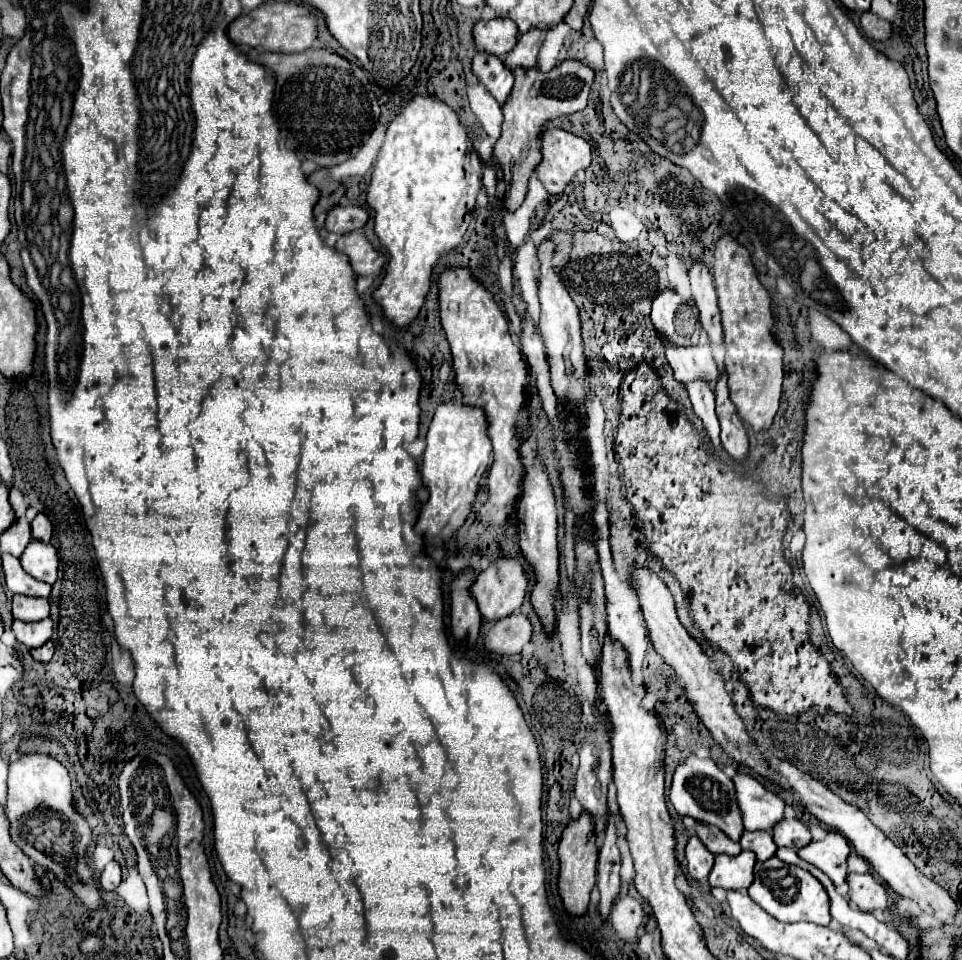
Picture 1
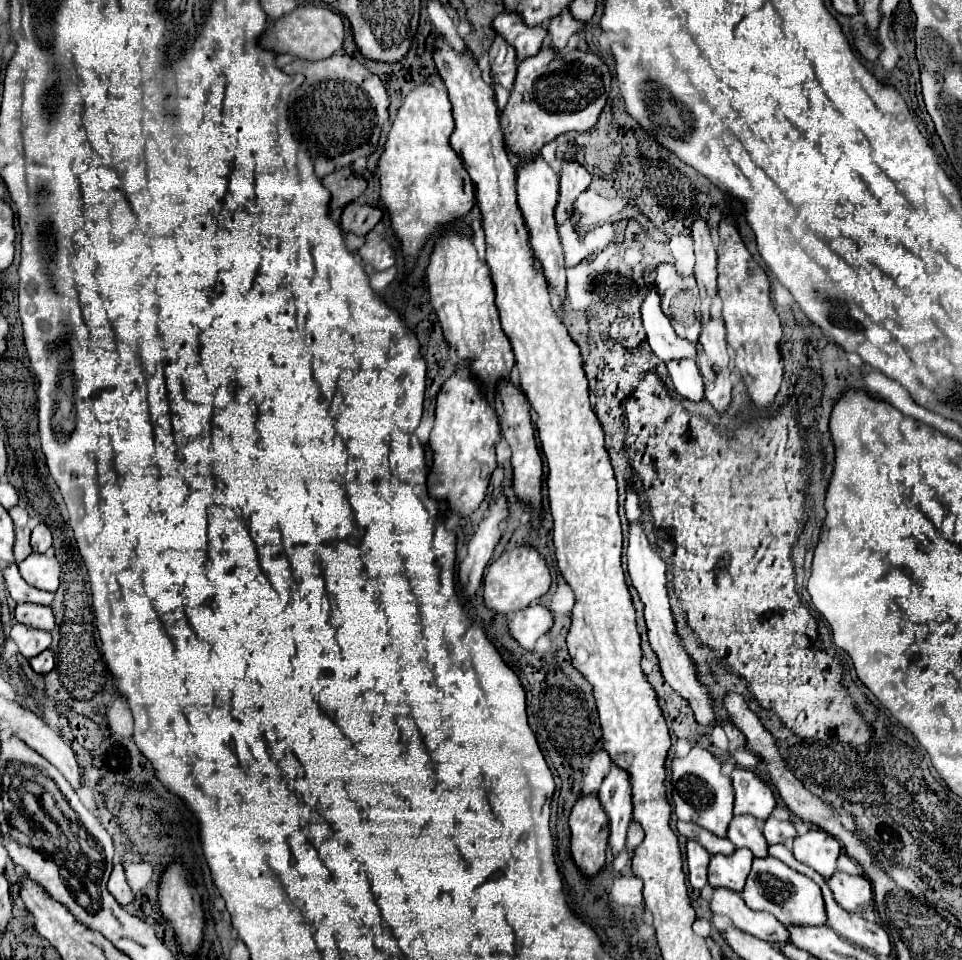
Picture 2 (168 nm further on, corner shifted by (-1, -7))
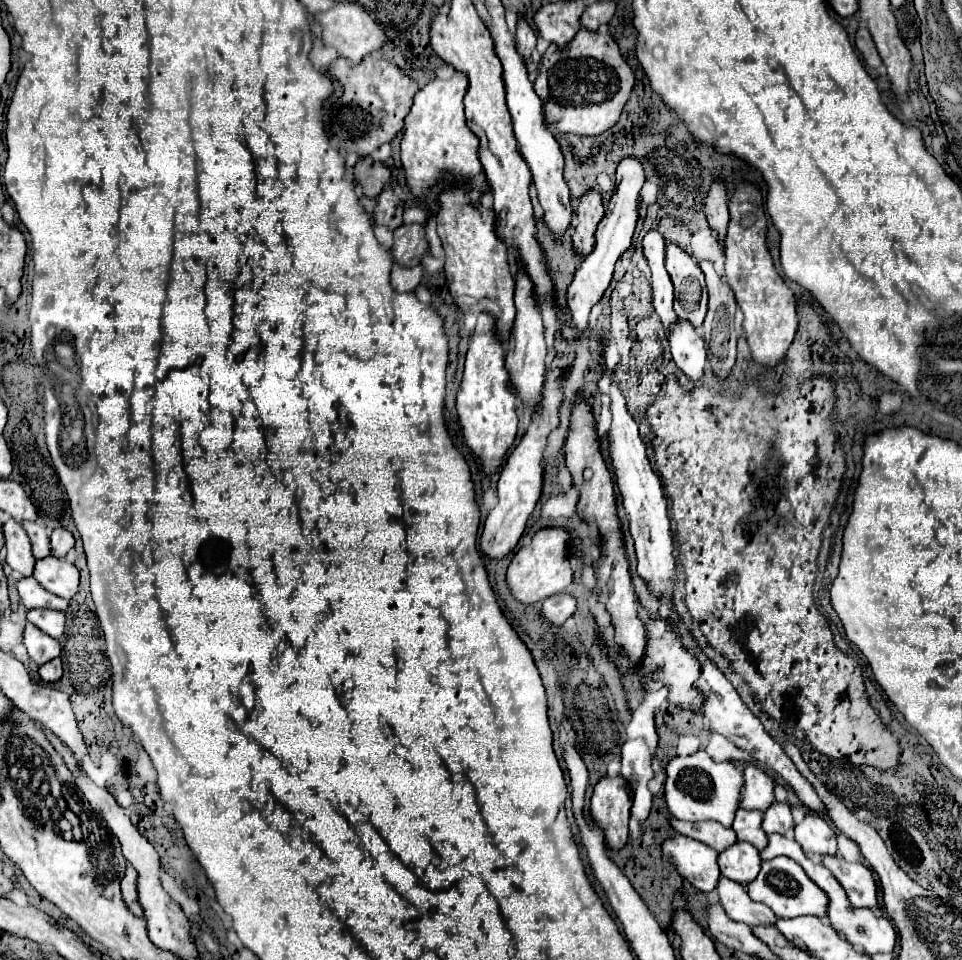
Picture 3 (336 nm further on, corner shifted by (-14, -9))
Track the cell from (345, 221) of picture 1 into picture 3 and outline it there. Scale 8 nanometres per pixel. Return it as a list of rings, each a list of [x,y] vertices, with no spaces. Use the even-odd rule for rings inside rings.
[[[385,188],[379,194],[379,204],[373,212],[373,220],[377,224],[389,226],[391,230],[403,224],[403,202],[393,194],[393,188]]]

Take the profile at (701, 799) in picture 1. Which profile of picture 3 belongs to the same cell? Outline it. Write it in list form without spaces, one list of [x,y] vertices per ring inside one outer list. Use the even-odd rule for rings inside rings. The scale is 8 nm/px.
[[[699,750],[691,756],[671,758],[665,772],[665,802],[671,816],[687,822],[717,820],[723,826],[731,826],[743,786],[743,772],[739,772],[731,762],[715,762],[705,750]]]

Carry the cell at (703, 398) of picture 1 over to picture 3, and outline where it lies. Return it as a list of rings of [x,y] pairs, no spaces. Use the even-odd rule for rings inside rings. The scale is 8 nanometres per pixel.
[[[677,318],[669,328],[669,346],[673,354],[673,362],[691,378],[699,380],[703,376],[707,364],[707,348],[703,336],[697,334],[693,324],[685,318]]]

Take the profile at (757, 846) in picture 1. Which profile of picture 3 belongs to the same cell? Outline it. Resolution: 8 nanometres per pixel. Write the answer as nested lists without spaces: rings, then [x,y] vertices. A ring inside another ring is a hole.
[[[739,808],[735,812],[733,830],[737,834],[737,840],[753,844],[757,850],[763,850],[767,846],[767,834],[761,830],[763,812],[761,810],[743,810]]]

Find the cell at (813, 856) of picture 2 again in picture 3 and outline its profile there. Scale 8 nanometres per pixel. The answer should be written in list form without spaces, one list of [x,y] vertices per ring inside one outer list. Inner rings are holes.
[[[815,812],[805,814],[803,822],[795,824],[795,838],[811,858],[833,856],[837,850],[833,828]]]

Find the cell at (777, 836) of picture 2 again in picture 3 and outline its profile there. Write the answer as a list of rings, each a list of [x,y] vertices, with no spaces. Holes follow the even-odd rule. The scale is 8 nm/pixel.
[[[773,802],[765,812],[763,812],[763,832],[779,832],[787,834],[793,828],[793,818],[791,818],[791,808],[787,802]]]

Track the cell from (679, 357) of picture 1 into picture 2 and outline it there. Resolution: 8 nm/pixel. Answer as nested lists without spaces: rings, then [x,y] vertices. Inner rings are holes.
[[[654,272],[646,274],[646,282],[650,284],[650,292],[646,294],[644,304],[642,304],[642,322],[646,328],[650,348],[664,362],[684,360],[684,358],[694,360],[696,348],[688,340],[682,340],[676,336],[670,320],[664,316],[664,312],[660,308],[660,298],[654,288],[654,276],[656,276]]]

